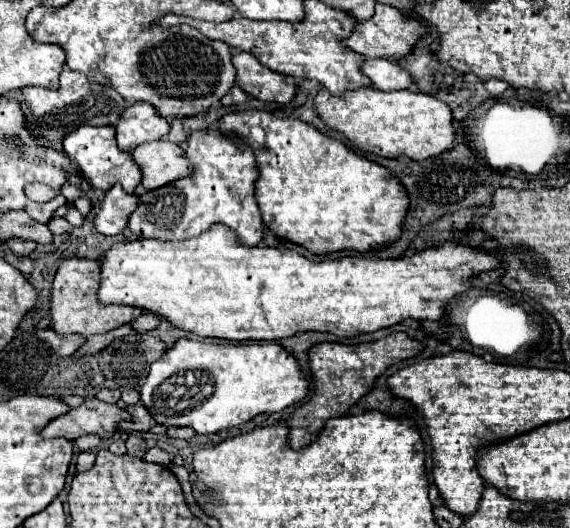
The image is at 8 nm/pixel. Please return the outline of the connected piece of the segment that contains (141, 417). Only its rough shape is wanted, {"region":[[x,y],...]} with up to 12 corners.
{"region":[[129,405],[131,421],[117,425],[127,433],[149,431],[155,425],[143,405]]}

